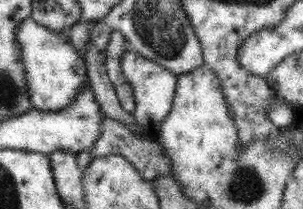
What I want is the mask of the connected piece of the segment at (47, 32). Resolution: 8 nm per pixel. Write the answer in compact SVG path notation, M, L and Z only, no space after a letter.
M29 17L16 26L16 42L24 64L29 102L37 113L63 111L75 103L84 90L86 66L78 50L70 43L67 33L48 29Z

